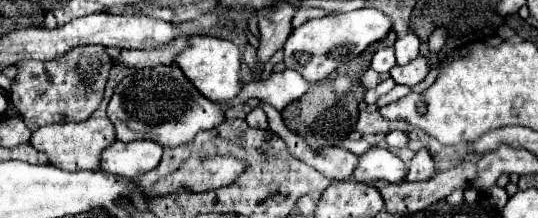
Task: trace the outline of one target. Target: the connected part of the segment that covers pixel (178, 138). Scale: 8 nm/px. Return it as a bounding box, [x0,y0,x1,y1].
[108,65,224,147]

